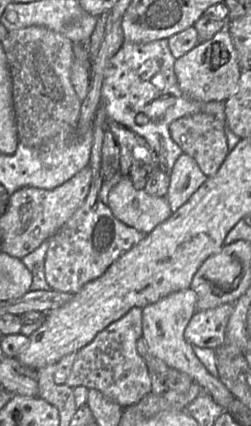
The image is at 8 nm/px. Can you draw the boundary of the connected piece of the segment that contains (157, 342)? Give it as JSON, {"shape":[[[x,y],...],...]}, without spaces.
{"shape":[[[189,287],[145,306],[142,310],[142,338],[150,354],[162,360],[167,366],[188,374],[194,383],[208,392],[217,404],[227,410],[235,397],[219,377],[214,377],[208,372],[193,352],[193,346],[184,338],[185,329],[197,311],[196,305],[197,293],[192,287]]]}

